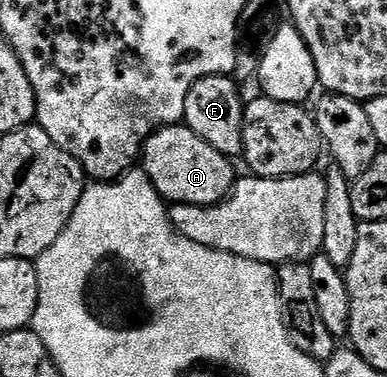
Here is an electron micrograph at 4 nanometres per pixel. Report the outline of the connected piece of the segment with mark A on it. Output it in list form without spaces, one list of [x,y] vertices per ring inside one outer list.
[[[183,123],[157,128],[155,133],[148,136],[142,150],[144,174],[148,176],[153,187],[160,192],[165,202],[172,205],[216,205],[219,201],[223,201],[238,180],[238,173],[232,170],[232,165],[233,162],[226,155],[210,147],[206,139],[194,135],[194,131]]]

